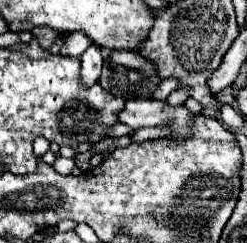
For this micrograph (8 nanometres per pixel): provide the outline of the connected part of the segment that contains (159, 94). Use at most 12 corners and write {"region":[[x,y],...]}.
{"region":[[175,78],[163,80],[152,99],[164,101],[180,86]]}

